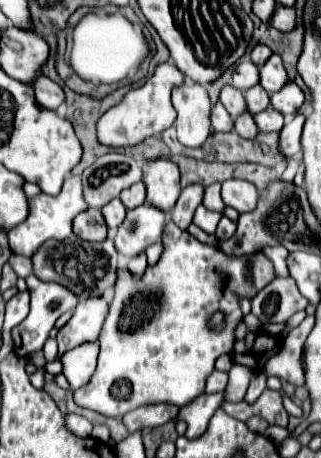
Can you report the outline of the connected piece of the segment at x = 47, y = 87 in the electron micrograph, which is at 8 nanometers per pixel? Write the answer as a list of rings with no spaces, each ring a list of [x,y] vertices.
[[[39,74],[31,86],[35,90],[35,100],[47,110],[57,110],[57,106],[65,102],[63,88],[57,82],[49,80],[45,74]]]

